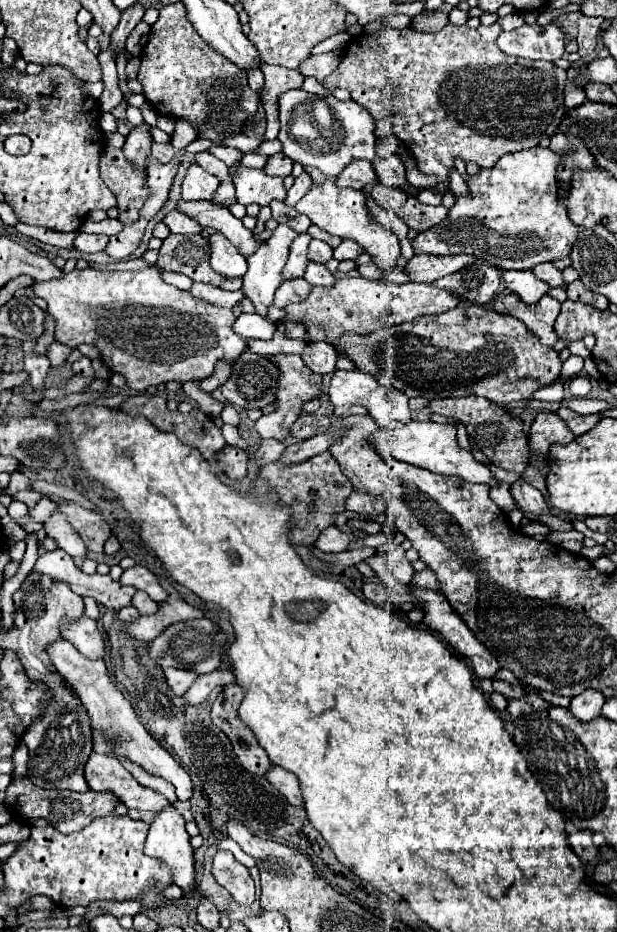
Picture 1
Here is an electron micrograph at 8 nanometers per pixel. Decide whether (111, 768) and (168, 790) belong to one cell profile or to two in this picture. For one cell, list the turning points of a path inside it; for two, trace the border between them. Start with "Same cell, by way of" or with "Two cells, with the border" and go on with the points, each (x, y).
Two cells, with the border (118, 758), (125, 769), (141, 785), (162, 793), (168, 799), (169, 804)

